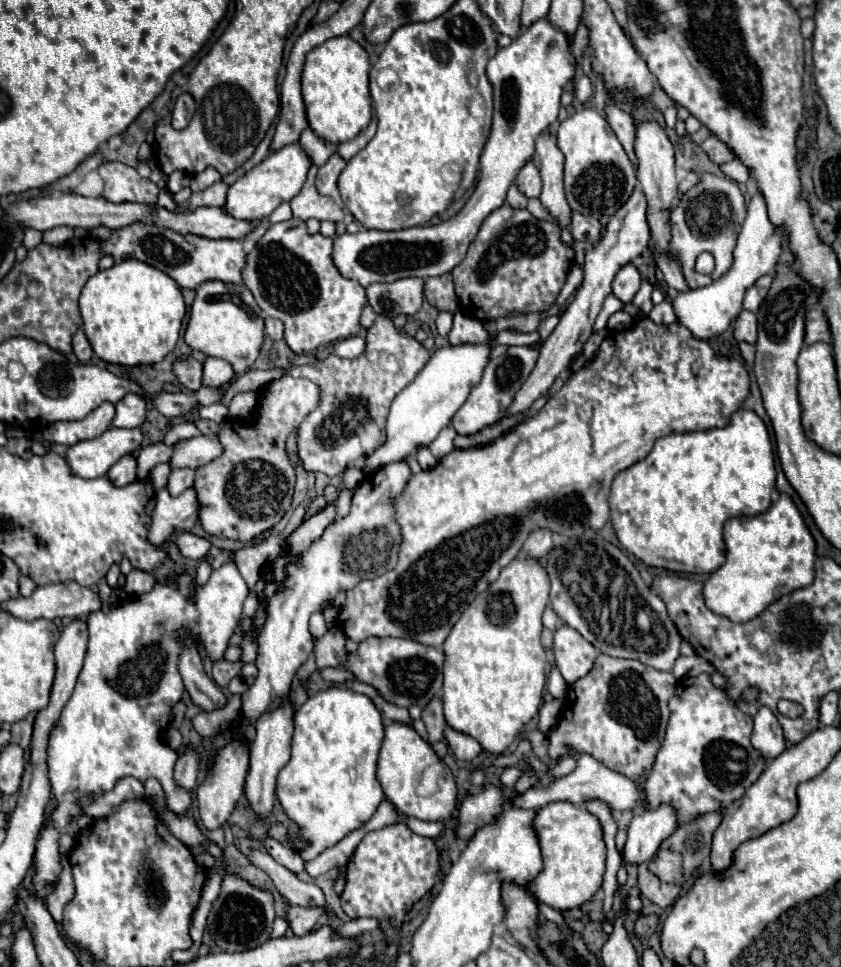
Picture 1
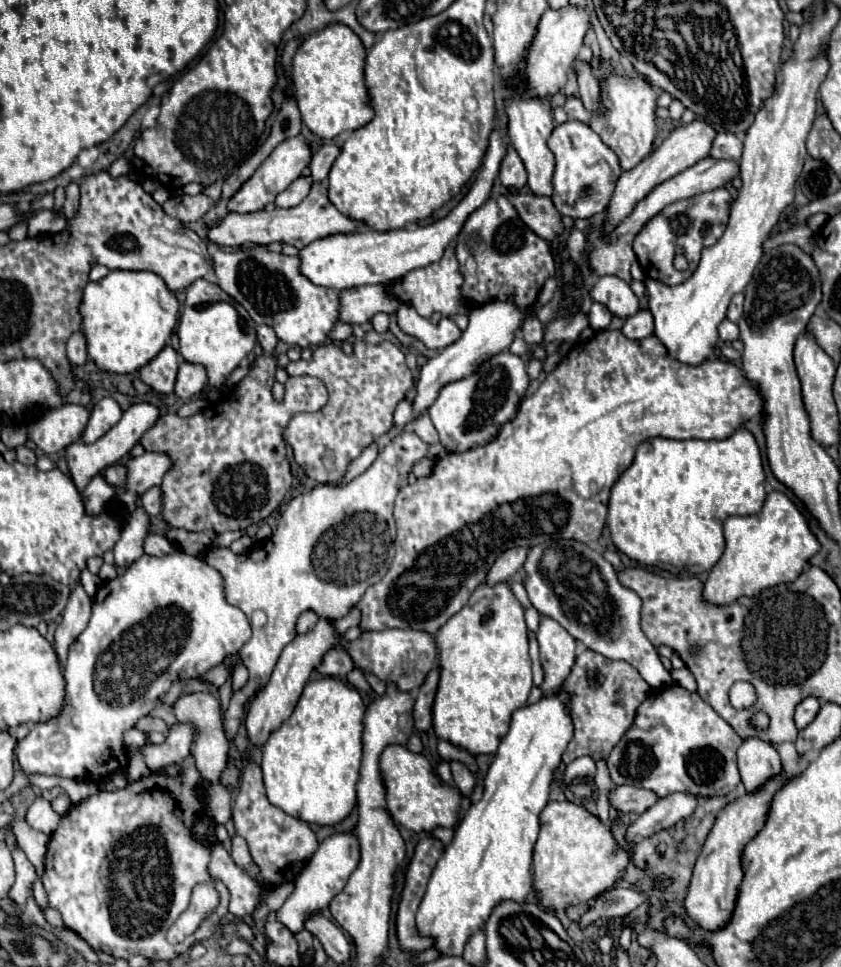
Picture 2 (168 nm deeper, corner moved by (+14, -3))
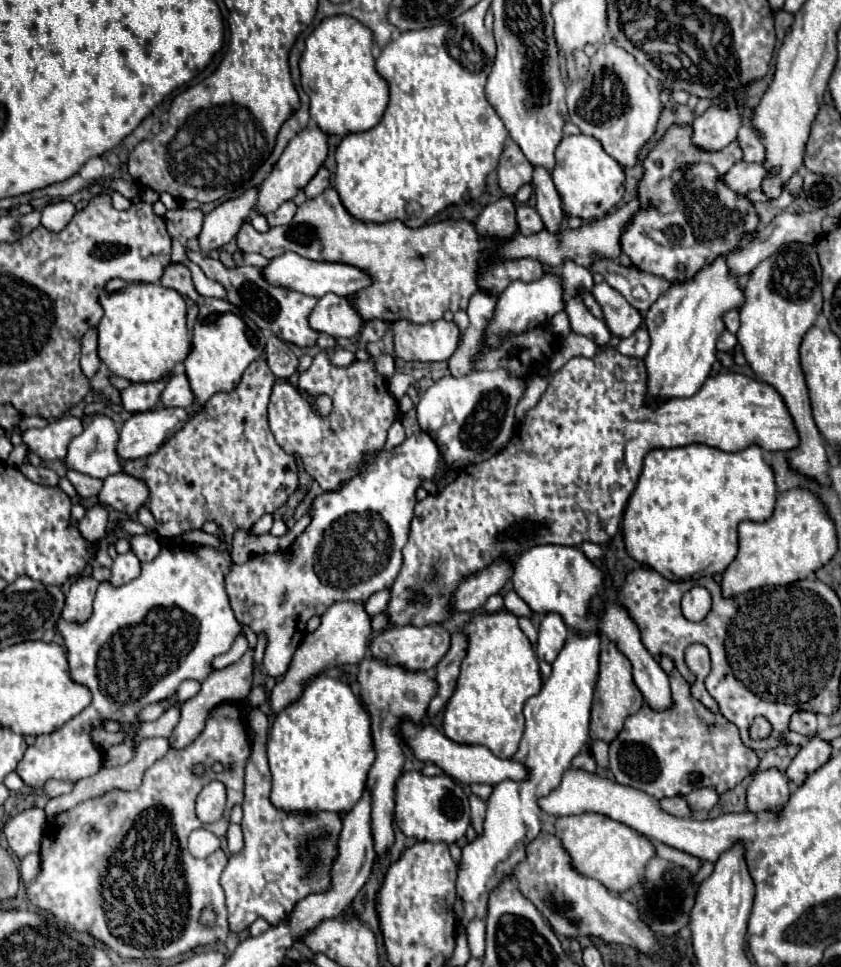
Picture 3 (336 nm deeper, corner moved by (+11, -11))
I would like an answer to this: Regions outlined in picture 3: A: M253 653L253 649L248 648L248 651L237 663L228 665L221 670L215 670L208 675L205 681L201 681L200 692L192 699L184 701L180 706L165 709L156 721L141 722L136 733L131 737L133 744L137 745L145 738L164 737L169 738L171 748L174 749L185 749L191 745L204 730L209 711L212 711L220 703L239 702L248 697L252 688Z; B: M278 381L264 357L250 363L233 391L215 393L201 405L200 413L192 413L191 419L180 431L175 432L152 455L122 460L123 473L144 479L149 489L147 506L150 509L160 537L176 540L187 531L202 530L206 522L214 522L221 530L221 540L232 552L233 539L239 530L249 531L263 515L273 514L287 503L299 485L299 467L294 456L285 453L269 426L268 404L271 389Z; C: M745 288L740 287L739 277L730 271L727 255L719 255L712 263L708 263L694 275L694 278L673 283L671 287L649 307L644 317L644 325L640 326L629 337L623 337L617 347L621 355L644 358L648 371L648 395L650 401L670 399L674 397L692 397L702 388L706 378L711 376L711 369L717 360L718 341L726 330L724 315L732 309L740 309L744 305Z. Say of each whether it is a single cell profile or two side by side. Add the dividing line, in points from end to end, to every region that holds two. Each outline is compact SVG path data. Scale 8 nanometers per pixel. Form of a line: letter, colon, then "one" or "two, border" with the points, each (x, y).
A: two, border (180, 706), (179, 719), (169, 738)
B: one
C: two, border (644, 325), (649, 335), (650, 343), (647, 353), (642, 357)

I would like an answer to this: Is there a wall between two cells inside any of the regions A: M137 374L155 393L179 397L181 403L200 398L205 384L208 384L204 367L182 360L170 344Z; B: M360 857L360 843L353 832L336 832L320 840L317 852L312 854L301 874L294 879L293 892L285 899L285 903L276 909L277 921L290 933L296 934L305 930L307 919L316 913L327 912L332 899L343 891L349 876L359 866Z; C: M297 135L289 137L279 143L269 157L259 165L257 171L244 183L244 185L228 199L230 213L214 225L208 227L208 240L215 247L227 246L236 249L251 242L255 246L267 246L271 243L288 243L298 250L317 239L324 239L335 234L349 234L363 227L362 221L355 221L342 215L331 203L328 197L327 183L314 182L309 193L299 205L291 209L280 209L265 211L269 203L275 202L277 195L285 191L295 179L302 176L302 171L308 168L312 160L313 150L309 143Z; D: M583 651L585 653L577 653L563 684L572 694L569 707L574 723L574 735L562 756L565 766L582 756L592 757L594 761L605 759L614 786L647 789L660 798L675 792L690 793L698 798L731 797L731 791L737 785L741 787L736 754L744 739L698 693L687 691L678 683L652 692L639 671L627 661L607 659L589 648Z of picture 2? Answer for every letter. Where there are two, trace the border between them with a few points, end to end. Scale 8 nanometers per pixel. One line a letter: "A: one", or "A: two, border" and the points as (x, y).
A: two, border (181, 359), (176, 370), (172, 390), (173, 395)
B: one
C: two, border (264, 209), (260, 208), (244, 213), (230, 212)
D: two, border (651, 691), (636, 708), (631, 725), (612, 747), (606, 759)

